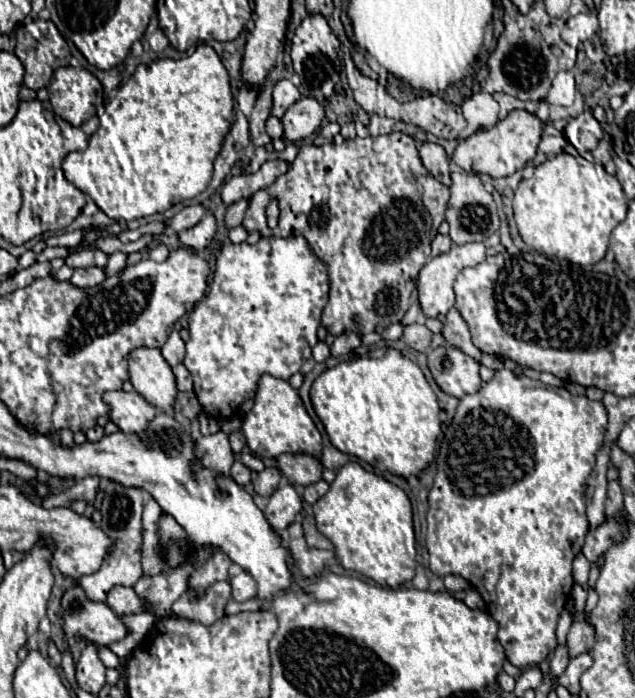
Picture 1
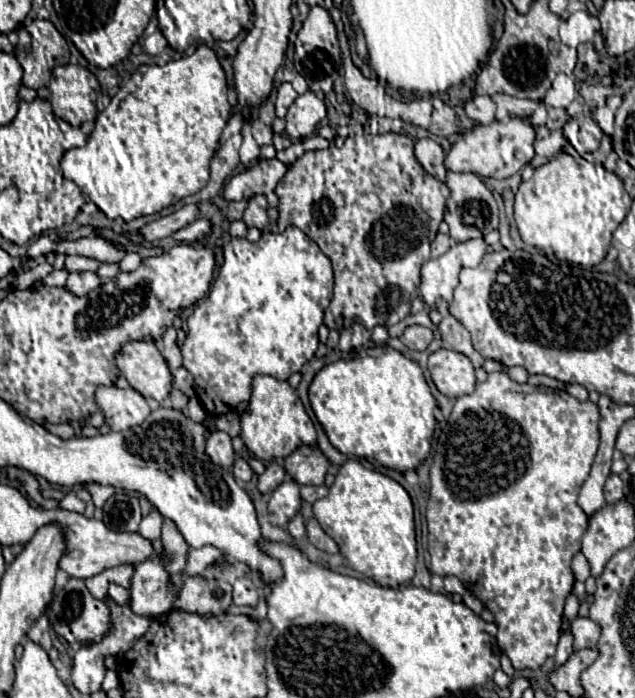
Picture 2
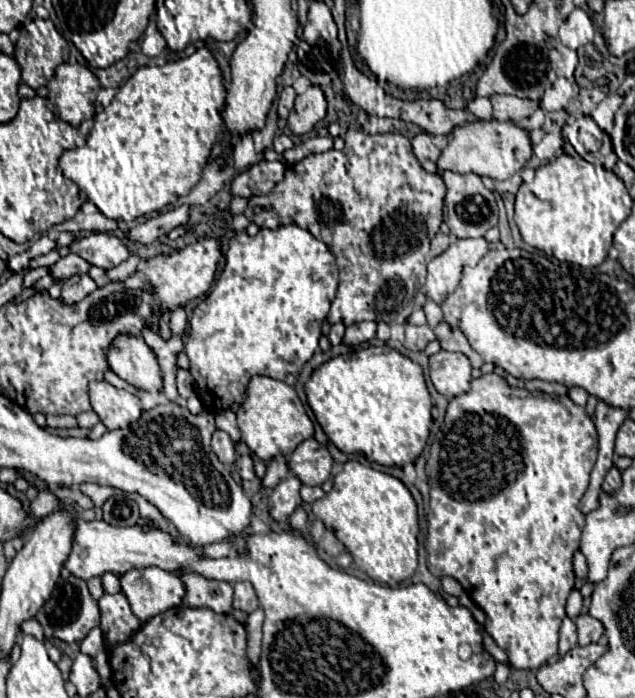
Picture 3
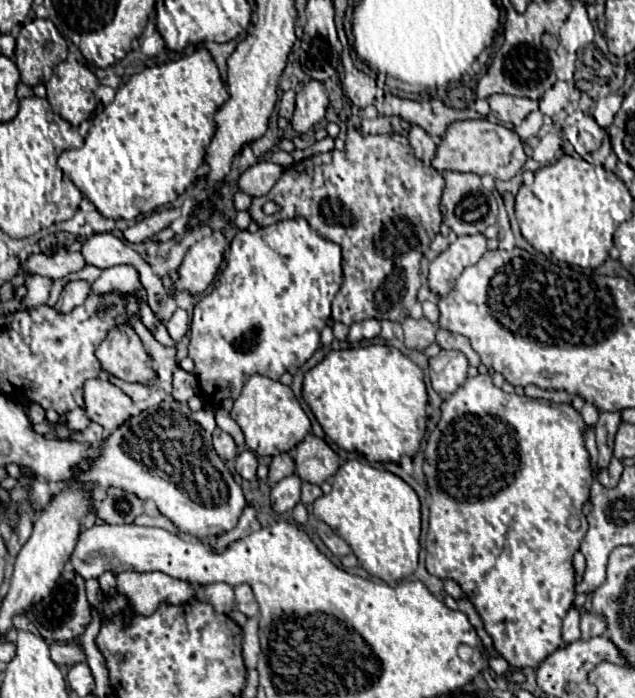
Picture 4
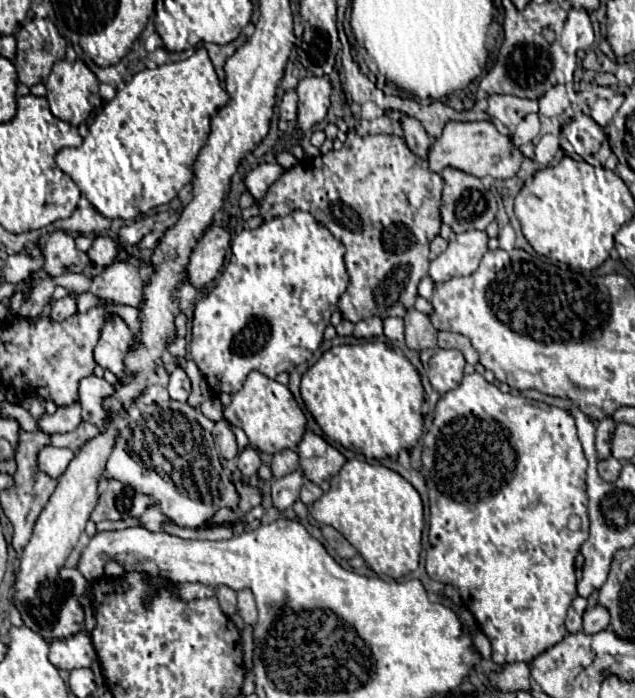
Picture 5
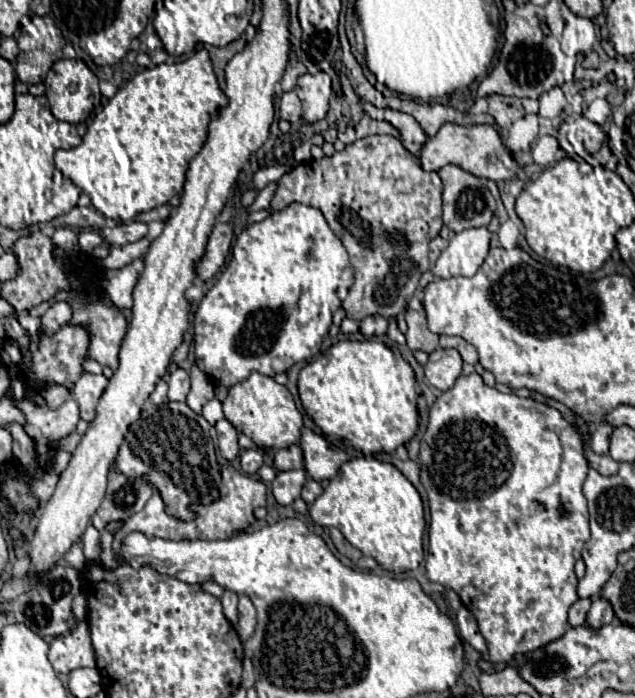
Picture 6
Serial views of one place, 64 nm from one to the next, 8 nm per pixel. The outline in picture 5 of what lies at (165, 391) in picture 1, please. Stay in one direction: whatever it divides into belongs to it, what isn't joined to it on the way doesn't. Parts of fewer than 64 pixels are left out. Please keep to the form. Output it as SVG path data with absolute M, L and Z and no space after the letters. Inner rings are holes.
M112 316L112 320L108 320L102 328L102 336L94 350L94 358L104 370L110 370L112 374L122 378L124 358L134 344L136 344L136 336L126 326L126 322L120 316Z

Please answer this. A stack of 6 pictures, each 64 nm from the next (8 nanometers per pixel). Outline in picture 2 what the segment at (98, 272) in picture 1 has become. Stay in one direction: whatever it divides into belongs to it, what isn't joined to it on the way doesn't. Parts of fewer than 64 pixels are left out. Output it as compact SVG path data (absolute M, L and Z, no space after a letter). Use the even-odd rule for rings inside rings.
M72 272L66 282L66 288L76 296L84 296L98 286L100 286L100 276L96 272Z

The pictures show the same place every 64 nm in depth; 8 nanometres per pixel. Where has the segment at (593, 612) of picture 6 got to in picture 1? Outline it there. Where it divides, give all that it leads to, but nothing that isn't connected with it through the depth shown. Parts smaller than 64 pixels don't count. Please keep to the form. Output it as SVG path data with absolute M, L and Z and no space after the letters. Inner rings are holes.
M576 620L568 632L566 646L568 646L570 658L576 658L584 652L590 652L594 646L594 628L584 620Z

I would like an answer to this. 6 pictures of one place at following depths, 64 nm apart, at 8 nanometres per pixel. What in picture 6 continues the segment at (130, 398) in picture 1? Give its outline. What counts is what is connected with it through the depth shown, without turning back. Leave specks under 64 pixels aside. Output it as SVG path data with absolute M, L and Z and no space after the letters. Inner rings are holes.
M82 374L82 378L76 382L76 386L72 388L72 398L78 402L80 406L80 418L86 422L92 422L96 416L96 404L98 398L102 396L104 388L106 388L108 380L104 374L96 376L96 374Z

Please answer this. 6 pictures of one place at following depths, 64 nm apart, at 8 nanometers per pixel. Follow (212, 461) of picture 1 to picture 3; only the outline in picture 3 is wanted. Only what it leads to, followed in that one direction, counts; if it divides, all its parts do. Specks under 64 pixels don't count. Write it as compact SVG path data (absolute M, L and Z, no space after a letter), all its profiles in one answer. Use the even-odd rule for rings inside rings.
M216 430L212 434L212 452L218 456L218 460L222 464L232 464L236 460L236 454L234 454L234 442L232 438L222 432L222 430Z

